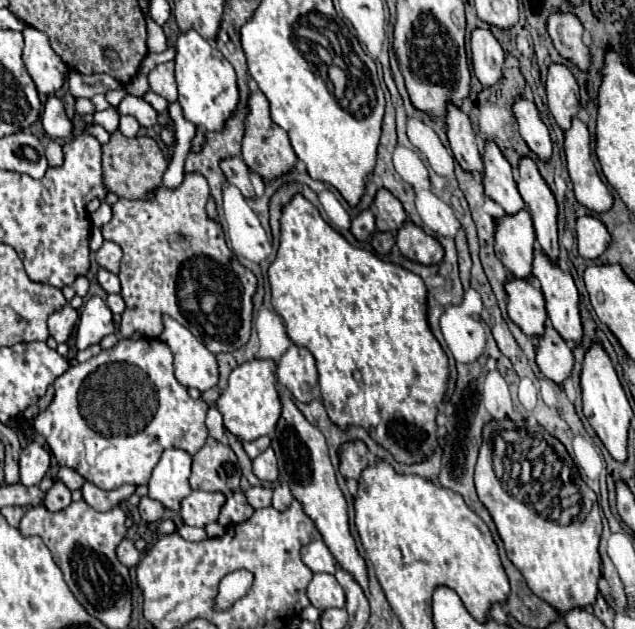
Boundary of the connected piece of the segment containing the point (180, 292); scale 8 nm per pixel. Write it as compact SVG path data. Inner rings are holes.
M185 173L185 179L183 179L183 183L177 187L177 189L167 189L167 187L163 187L163 185L159 185L155 191L153 191L153 197L151 199L119 199L115 205L111 205L111 209L113 209L113 217L111 217L111 221L109 223L105 223L103 227L101 227L101 233L103 233L103 239L105 241L113 241L113 243L117 243L121 249L123 249L123 259L121 259L121 271L119 271L119 279L121 279L121 297L123 297L123 301L125 301L125 311L123 311L123 315L121 315L121 327L119 327L119 333L123 335L123 337L131 337L131 333L133 331L141 331L141 333L145 333L147 337L159 337L161 335L161 331L163 331L163 315L167 313L167 315L171 315L175 321L179 321L181 325L185 325L211 353L221 353L221 351L235 351L235 349L239 349L241 345L245 345L247 343L247 339L249 339L249 331L251 331L251 309L253 309L253 303L251 303L251 297L253 297L253 293L255 293L255 289L257 289L257 279L255 279L255 275L249 271L249 269L245 269L239 261L237 261L237 257L229 251L229 247L227 247L227 243L225 243L225 235L223 235L223 229L221 229L221 225L217 223L217 221L211 221L209 217L207 217L207 213L205 213L205 205L207 205L207 199L209 199L209 185L207 185L207 179L203 177L203 175L199 175L199 173ZM173 243L181 243L181 247L177 249L177 247L173 247Z

